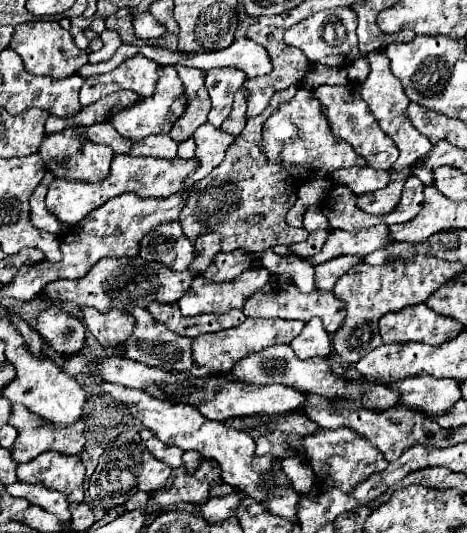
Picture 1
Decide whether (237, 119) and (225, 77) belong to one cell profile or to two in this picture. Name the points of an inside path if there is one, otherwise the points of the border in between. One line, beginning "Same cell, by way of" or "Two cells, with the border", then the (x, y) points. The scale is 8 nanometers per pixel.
Two cells, with the border (220, 129), (222, 122), (230, 115), (235, 93), (244, 85)

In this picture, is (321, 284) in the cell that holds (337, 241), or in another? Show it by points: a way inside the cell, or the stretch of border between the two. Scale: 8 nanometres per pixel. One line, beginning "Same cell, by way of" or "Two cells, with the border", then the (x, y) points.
Two cells, with the border (316, 265), (320, 265), (322, 262), (327, 262), (332, 258), (337, 258), (343, 255), (352, 255), (353, 257), (360, 257), (363, 259)

